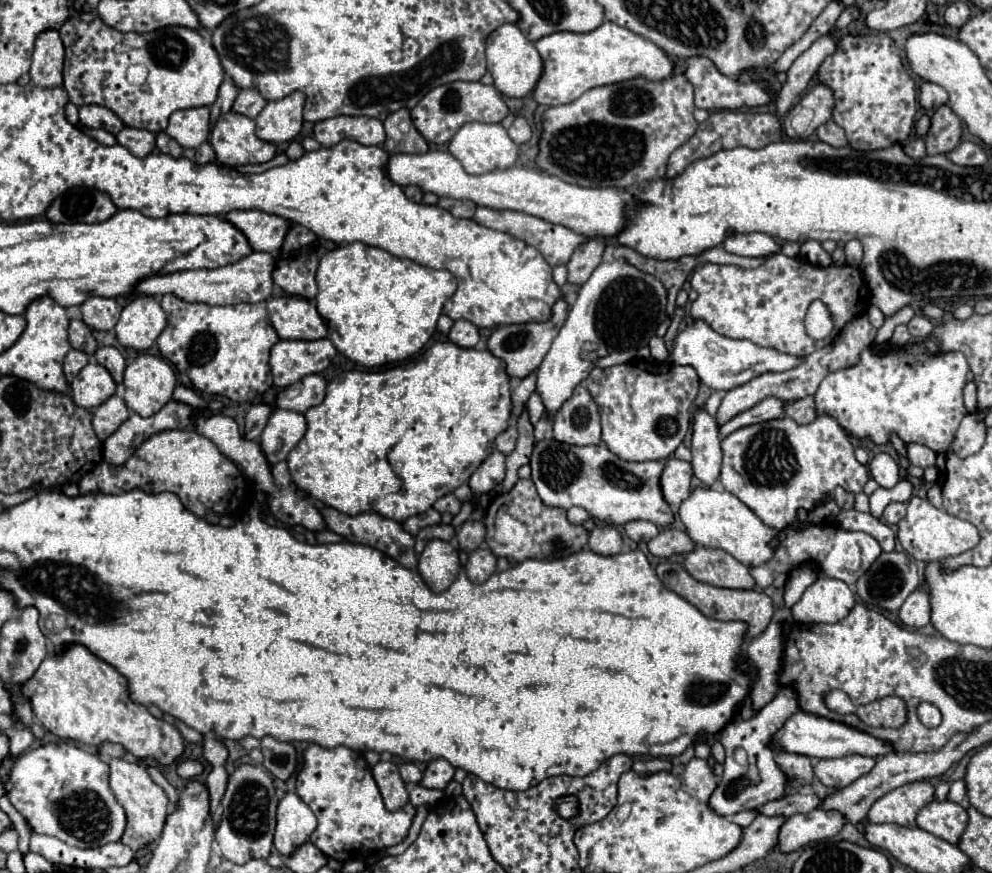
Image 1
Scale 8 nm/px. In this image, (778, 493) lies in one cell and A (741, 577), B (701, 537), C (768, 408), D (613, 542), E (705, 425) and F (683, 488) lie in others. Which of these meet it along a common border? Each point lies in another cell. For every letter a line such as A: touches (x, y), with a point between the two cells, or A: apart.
A: apart
B: touches (749, 507)
C: touches (752, 424)
D: apart
E: touches (721, 459)
F: apart

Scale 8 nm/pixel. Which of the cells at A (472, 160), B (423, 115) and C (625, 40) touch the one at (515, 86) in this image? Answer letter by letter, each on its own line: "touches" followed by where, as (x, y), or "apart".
A: apart
B: touches (499, 91)
C: touches (541, 67)

